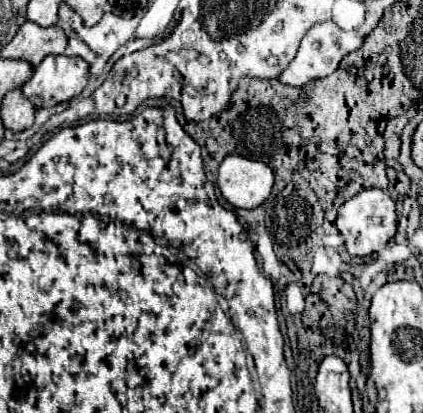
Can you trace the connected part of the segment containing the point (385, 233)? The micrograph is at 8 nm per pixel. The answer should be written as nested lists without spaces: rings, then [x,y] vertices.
[[[367,188],[347,200],[337,214],[337,228],[345,240],[347,252],[351,256],[369,256],[379,252],[397,232],[397,216],[395,216],[395,202],[387,190]]]

